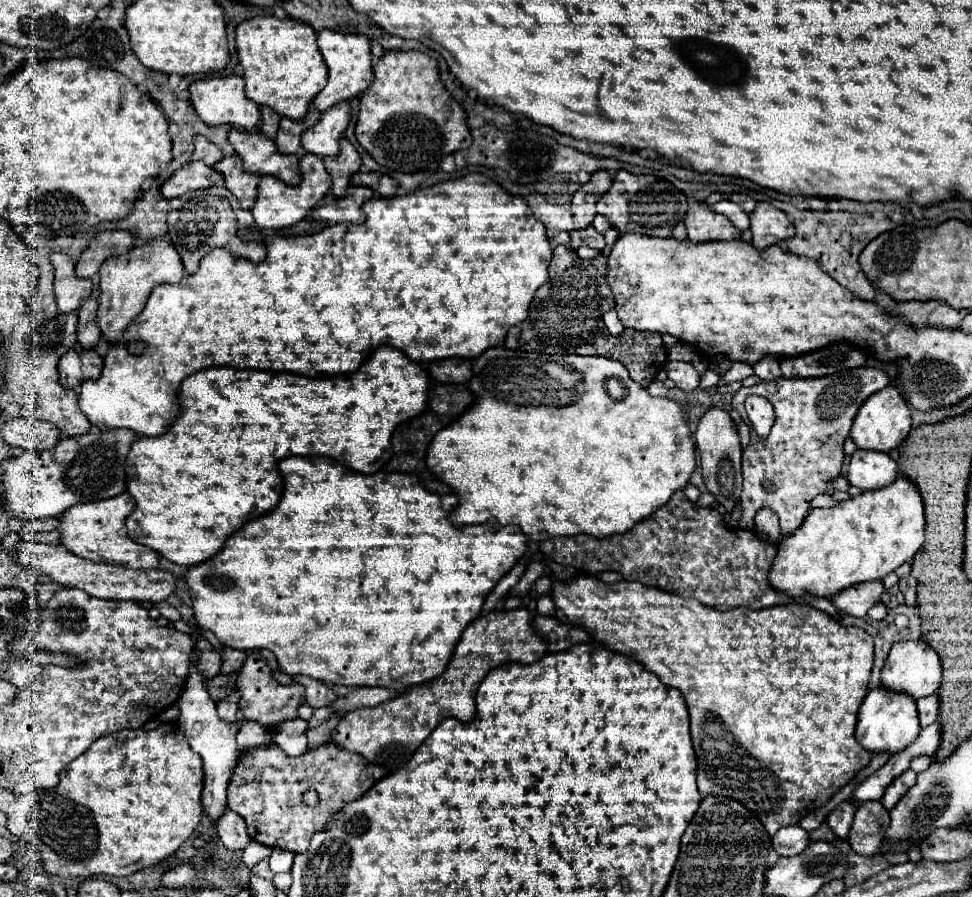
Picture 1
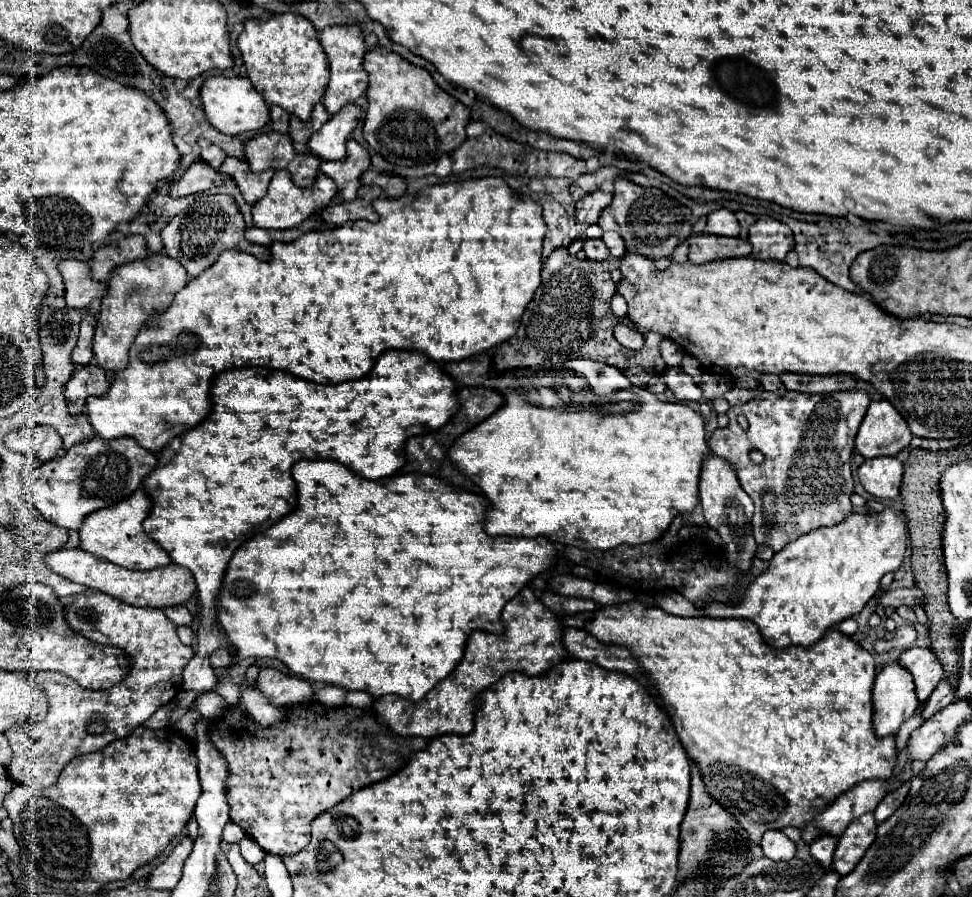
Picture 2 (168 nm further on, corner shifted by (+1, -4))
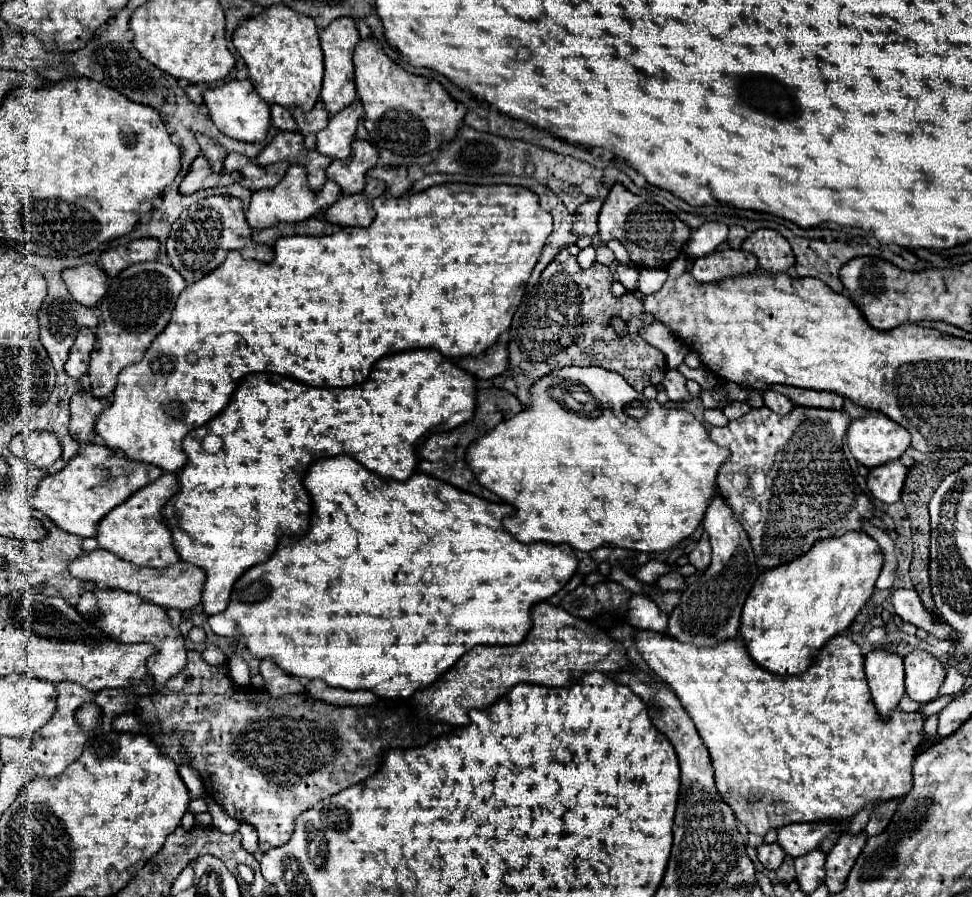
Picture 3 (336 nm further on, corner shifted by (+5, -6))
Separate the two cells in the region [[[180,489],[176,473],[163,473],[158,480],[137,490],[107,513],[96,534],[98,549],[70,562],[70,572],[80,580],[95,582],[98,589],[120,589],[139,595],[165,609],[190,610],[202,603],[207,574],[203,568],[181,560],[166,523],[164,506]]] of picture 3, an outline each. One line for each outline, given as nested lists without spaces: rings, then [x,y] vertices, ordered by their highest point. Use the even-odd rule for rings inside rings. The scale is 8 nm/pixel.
[[[165,472],[155,482],[134,492],[99,522],[96,534],[98,548],[109,550],[137,566],[157,568],[175,565],[181,558],[174,548],[171,529],[166,523],[163,510],[167,501],[177,495],[179,489],[176,473]]]
[[[98,548],[93,552],[70,562],[70,572],[80,580],[95,582],[98,589],[120,589],[139,595],[165,609],[190,610],[202,603],[202,594],[207,574],[203,568],[190,562],[179,560],[175,565],[166,567],[137,566],[109,550]]]

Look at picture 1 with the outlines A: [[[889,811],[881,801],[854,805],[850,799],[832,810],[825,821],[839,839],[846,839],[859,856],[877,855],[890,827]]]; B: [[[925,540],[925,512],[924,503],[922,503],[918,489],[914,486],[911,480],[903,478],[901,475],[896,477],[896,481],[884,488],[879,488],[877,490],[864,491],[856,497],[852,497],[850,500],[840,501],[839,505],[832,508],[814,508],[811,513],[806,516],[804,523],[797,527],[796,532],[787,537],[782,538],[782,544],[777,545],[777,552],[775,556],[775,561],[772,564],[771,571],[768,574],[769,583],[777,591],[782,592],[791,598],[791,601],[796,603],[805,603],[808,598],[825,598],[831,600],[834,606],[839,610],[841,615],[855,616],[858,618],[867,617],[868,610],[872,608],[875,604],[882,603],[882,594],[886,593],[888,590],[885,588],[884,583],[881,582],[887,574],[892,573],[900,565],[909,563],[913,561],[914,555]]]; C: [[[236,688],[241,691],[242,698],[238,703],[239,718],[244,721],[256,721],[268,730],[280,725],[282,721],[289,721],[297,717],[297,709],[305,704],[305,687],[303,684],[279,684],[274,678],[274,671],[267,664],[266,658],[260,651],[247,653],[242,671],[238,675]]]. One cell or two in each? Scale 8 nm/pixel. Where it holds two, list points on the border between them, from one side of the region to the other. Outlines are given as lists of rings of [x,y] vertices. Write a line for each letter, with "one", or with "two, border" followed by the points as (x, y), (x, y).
A: two, border (857, 805), (851, 822), (846, 838)
B: two, border (880, 580), (874, 579), (857, 583), (840, 591), (831, 599)
C: one

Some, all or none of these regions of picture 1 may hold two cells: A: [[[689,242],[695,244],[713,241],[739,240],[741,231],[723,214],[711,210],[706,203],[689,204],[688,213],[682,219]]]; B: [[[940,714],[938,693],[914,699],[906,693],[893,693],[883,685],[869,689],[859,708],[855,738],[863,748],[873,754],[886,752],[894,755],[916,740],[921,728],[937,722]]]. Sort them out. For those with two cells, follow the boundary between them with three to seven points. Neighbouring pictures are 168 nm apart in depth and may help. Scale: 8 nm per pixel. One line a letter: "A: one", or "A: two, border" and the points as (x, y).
A: one
B: two, border (916, 699), (916, 713), (921, 727)

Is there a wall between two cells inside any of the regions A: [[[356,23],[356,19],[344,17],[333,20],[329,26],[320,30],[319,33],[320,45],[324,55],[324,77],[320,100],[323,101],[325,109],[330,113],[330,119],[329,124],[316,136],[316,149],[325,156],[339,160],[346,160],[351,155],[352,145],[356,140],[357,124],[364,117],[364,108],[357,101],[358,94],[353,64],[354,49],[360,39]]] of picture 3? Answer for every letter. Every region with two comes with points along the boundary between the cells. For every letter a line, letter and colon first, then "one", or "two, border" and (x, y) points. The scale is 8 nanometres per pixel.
A: two, border (357, 101), (351, 102), (337, 113), (330, 115)

